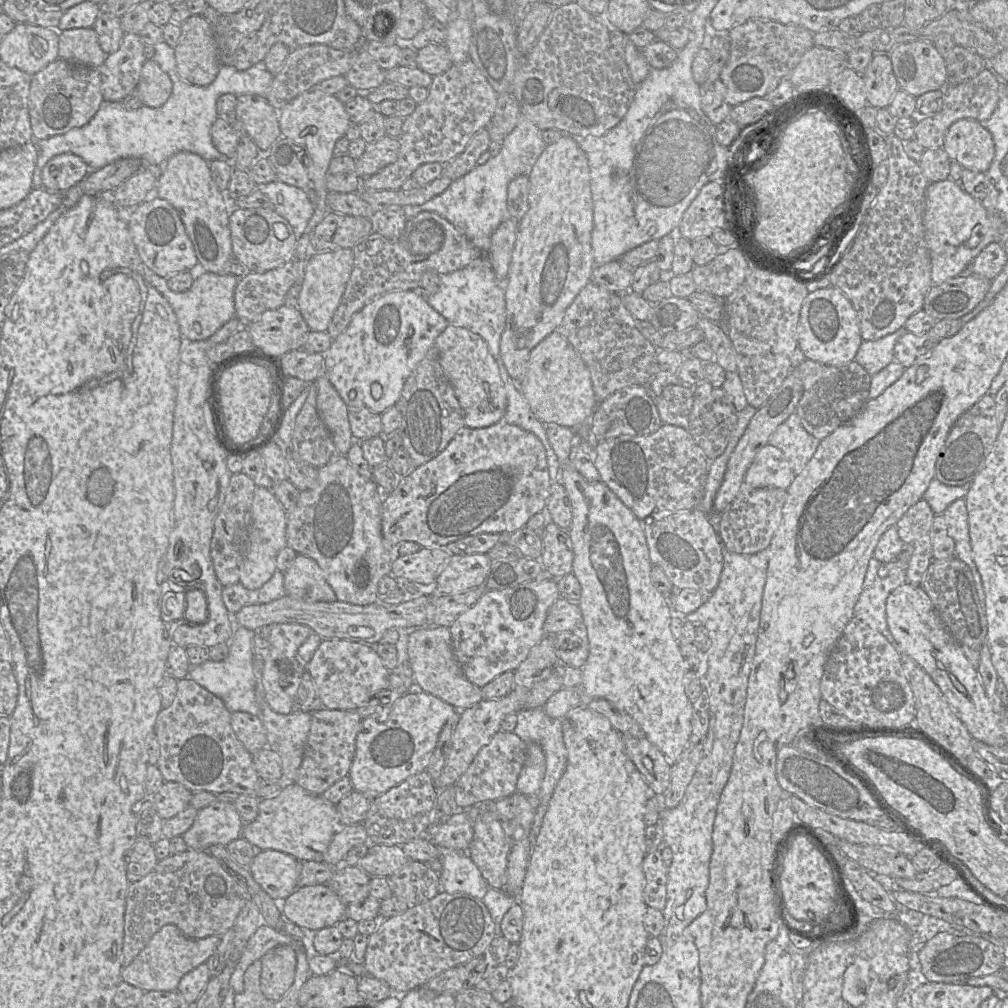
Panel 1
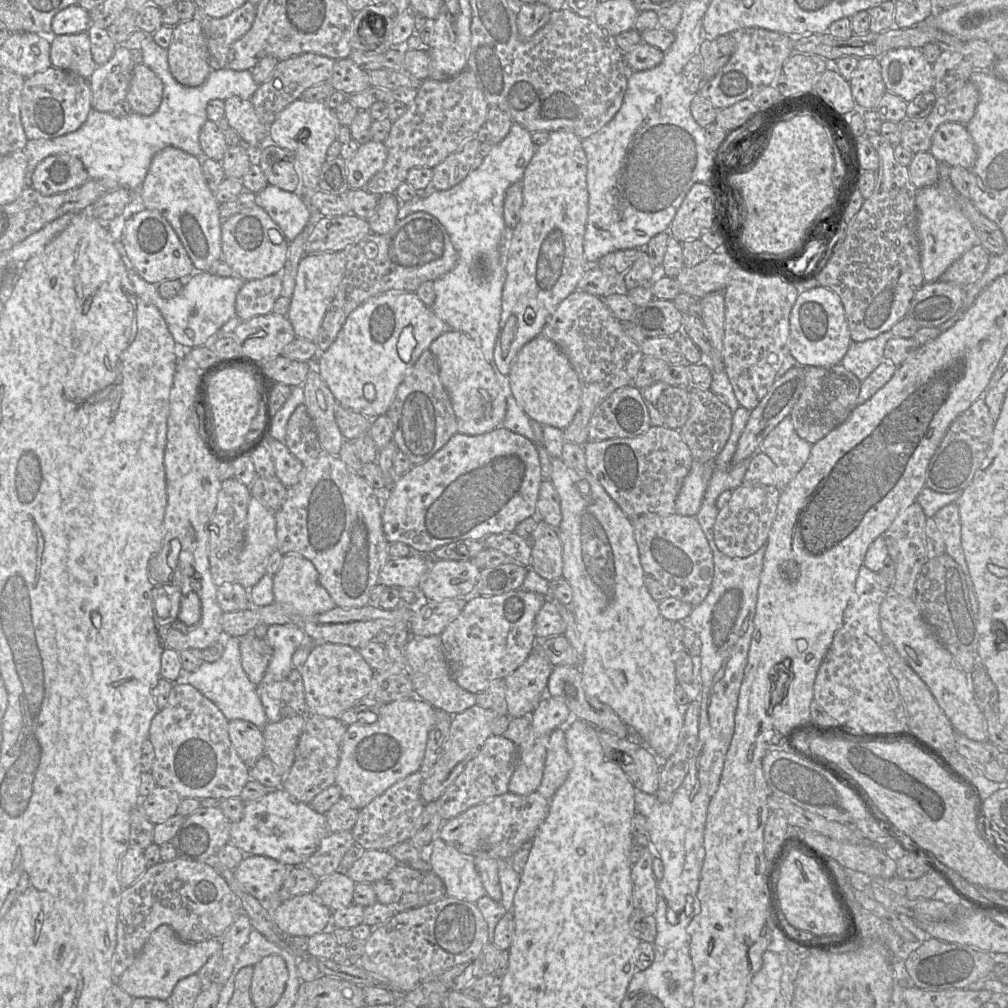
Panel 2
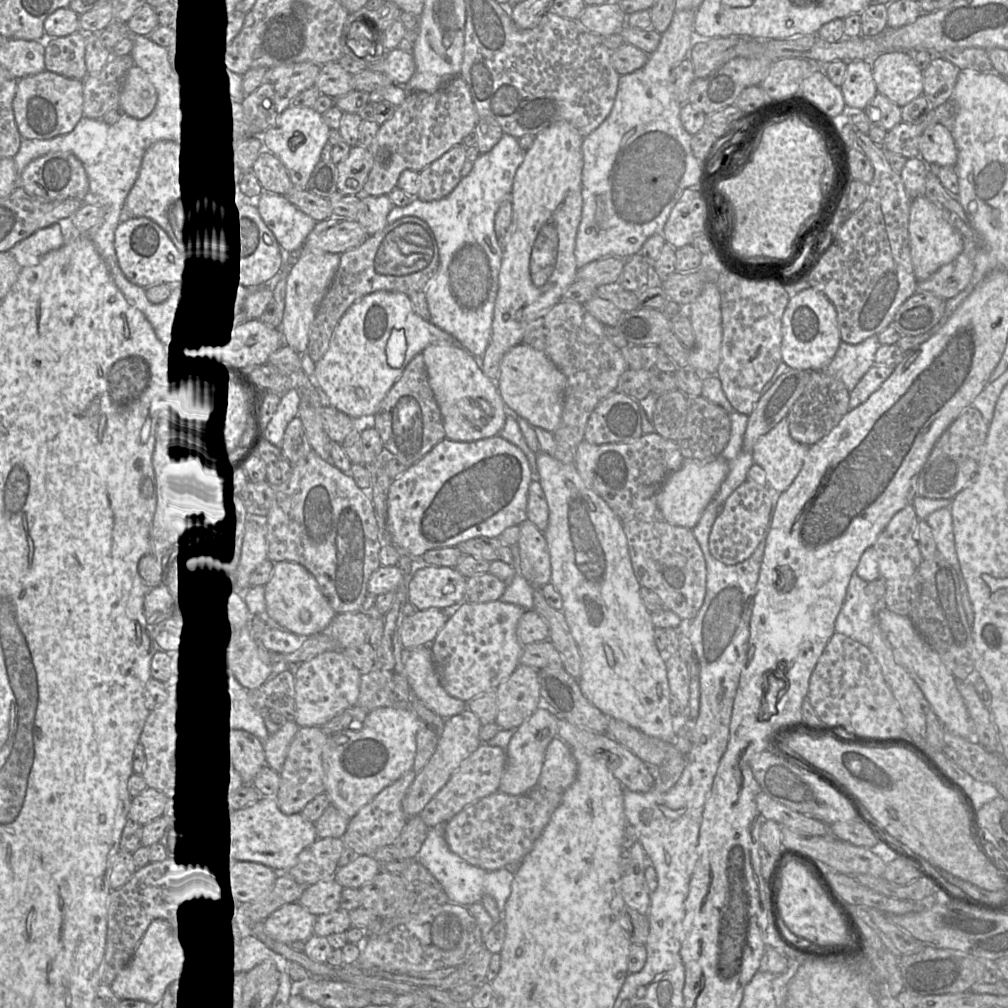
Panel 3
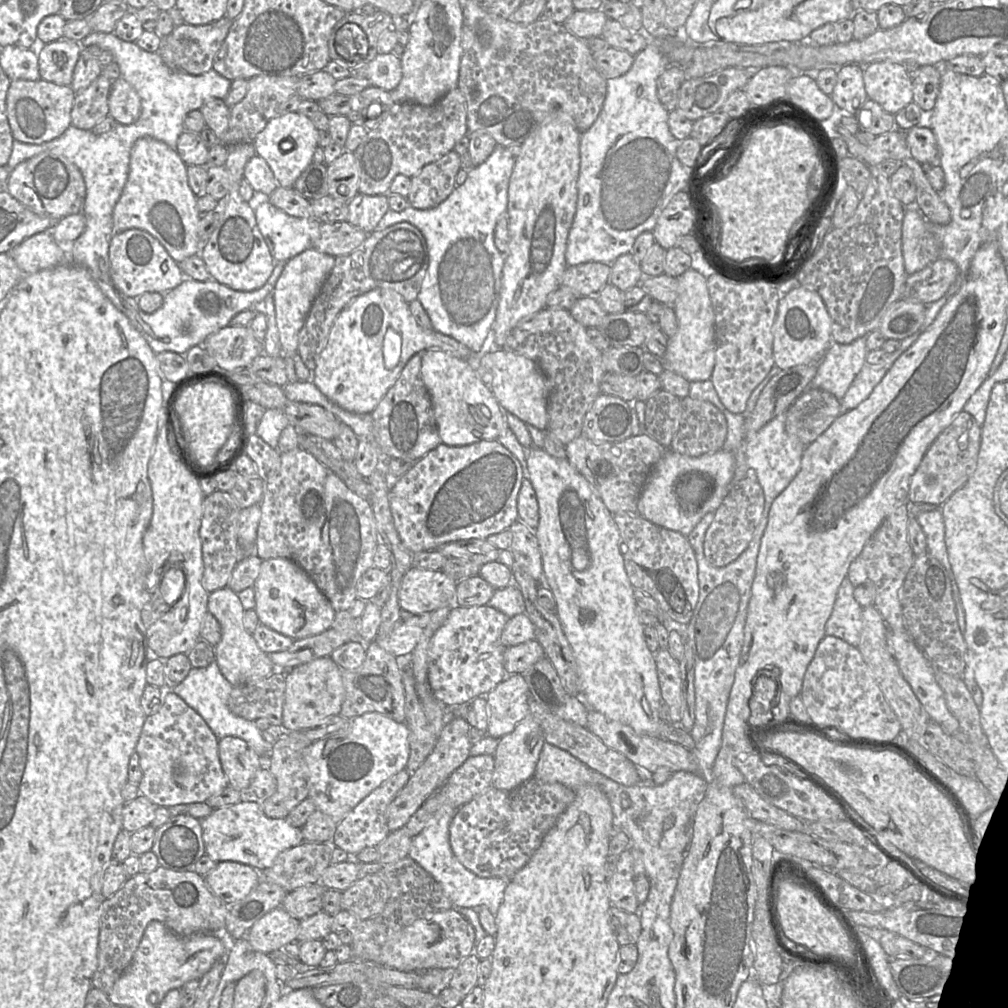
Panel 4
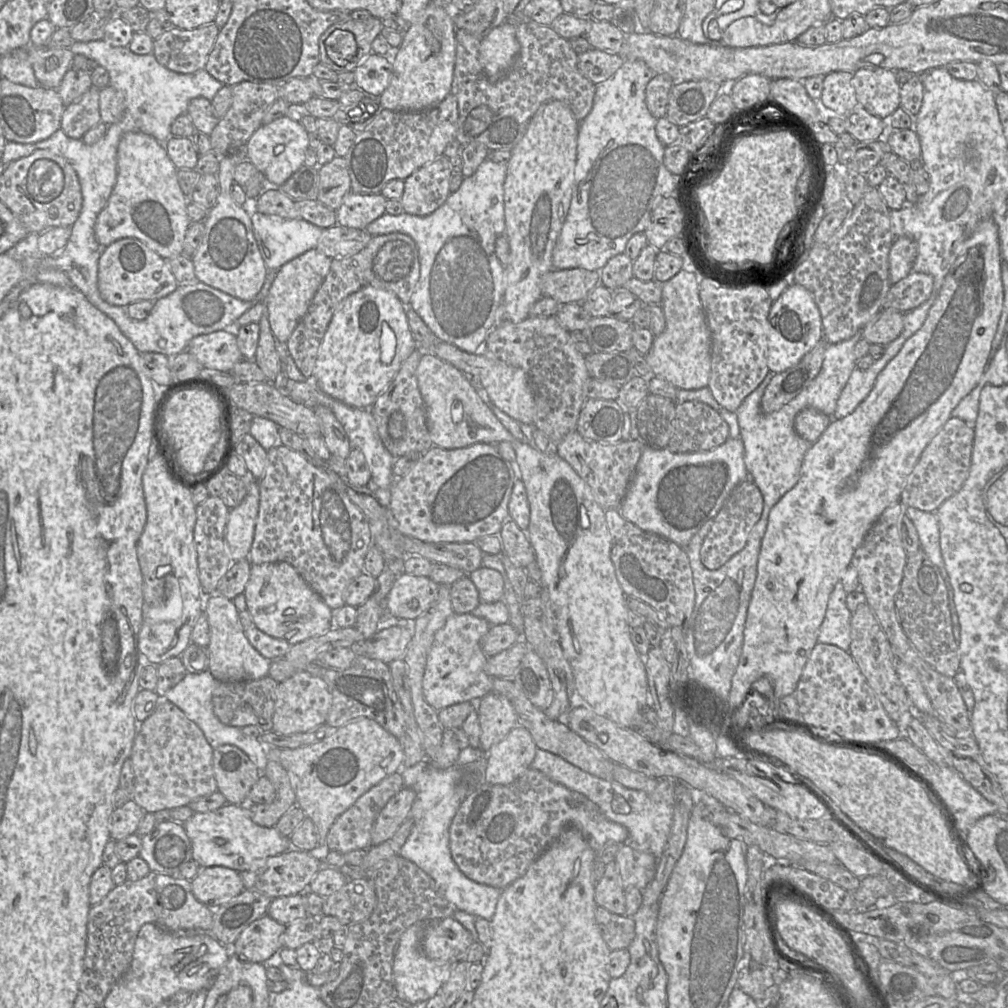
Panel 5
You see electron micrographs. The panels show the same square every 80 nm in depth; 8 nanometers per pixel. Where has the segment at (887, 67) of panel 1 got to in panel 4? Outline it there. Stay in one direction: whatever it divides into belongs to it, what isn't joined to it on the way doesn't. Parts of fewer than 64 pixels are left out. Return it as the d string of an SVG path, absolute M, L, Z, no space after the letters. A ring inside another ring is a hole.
M847 64L838 68L837 82L830 97L839 108L855 114L868 99L863 71L864 66L858 64Z

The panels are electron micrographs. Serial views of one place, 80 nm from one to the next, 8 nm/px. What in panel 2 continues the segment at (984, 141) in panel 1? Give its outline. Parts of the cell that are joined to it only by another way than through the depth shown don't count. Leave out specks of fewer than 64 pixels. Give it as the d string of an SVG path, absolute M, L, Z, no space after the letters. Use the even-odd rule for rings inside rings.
M945 122L935 131L929 152L951 167L971 169L977 158L976 147L966 125Z

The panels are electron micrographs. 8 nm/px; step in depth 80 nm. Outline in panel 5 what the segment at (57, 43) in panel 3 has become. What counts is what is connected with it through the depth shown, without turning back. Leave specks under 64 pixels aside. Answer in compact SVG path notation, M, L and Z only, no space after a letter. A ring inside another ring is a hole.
M26 47L28 60L42 87L56 89L72 67L75 54L69 48Z

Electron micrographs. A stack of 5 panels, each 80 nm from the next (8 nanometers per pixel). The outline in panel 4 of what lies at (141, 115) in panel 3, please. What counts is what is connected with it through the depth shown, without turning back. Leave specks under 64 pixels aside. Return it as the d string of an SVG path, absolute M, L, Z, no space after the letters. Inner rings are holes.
M122 77L112 83L108 107L108 115L123 125L135 122L141 114L141 103L137 92Z

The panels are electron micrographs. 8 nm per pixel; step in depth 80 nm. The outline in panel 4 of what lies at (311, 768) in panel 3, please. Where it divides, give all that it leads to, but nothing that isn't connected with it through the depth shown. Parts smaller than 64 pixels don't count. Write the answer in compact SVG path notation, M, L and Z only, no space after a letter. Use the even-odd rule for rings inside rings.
M291 731L273 744L268 758L262 757L262 766L267 767L277 781L275 793L260 804L267 817L286 818L297 805L309 797L308 769L303 759L303 750L311 743L304 731Z

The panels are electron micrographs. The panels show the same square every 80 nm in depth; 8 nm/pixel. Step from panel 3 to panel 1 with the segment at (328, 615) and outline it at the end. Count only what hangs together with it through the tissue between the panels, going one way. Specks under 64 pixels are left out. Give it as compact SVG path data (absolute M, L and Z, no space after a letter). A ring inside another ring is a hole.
M297 554L292 564L284 571L286 595L306 601L333 602L336 596L325 580L317 562Z

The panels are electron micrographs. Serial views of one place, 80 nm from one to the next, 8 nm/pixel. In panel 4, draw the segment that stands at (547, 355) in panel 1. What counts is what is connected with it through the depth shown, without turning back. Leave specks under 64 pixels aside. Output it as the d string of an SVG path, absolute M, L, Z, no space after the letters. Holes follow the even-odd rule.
M498 349L483 355L479 366L490 370L492 380L489 387L503 409L519 418L525 424L547 431L549 384L545 375L532 360Z

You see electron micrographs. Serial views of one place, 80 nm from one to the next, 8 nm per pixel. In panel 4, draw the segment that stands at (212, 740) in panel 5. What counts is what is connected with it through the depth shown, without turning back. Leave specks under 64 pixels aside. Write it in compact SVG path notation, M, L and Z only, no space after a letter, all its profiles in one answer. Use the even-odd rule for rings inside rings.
M214 660L204 668L192 667L181 683L173 688L165 689L165 692L172 691L182 698L205 720L219 740L226 736L235 736L243 739L261 757L270 753L272 744L262 737L255 722L239 717L229 710L228 699L232 688L233 685L222 675L217 662Z

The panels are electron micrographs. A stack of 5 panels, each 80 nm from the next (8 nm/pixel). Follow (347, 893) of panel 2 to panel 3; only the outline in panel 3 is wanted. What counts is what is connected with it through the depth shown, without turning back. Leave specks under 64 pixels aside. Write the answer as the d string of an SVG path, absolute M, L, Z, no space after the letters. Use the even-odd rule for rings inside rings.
M330 877L307 887L298 902L310 913L319 916L340 908L342 891L343 887Z

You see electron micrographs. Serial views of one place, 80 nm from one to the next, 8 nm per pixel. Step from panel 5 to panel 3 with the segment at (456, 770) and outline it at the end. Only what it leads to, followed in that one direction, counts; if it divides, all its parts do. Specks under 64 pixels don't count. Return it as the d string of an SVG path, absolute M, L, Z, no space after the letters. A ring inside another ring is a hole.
M443 826L430 828L415 859L441 883L452 903L471 905L481 902L484 895L490 895L495 900L499 912L504 913L515 874L507 867L487 871L467 863L449 848Z

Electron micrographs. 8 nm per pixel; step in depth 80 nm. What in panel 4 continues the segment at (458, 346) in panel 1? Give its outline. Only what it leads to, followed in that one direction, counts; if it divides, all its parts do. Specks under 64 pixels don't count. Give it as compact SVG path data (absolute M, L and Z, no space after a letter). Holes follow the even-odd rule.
M441 350L422 354L421 375L431 397L439 436L448 446L496 440L509 427L502 407L471 365Z

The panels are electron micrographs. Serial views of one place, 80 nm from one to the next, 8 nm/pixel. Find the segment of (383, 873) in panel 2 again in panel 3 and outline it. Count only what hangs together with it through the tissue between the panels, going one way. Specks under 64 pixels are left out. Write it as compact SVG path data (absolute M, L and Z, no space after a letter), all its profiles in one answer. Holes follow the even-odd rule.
M359 855L346 866L338 867L335 881L343 888L360 888L380 873L381 863L370 855Z

